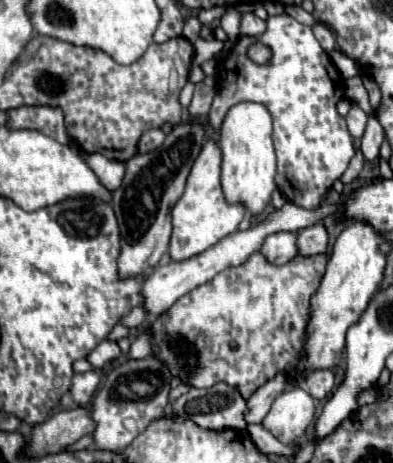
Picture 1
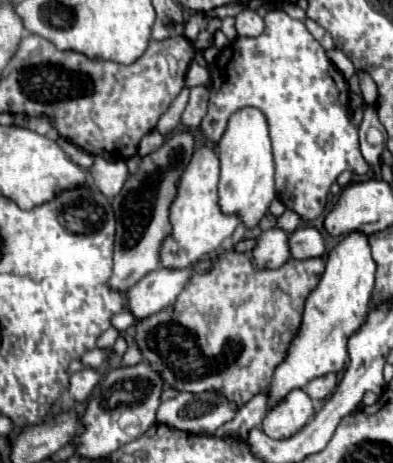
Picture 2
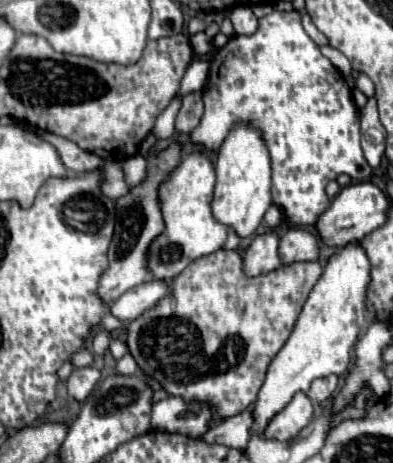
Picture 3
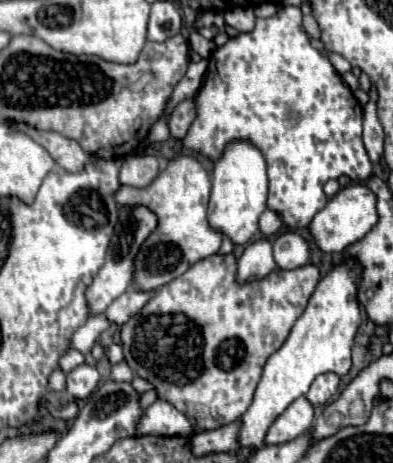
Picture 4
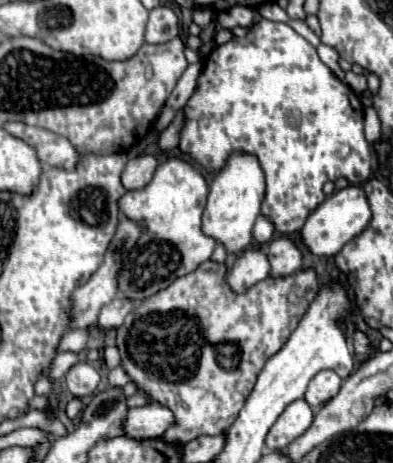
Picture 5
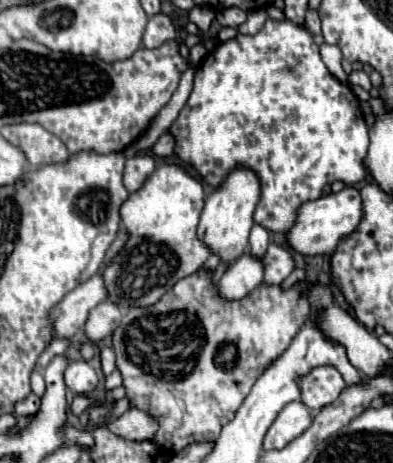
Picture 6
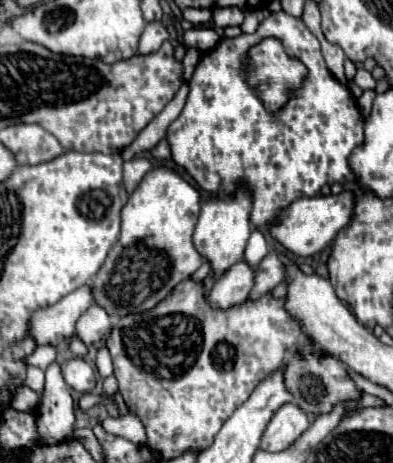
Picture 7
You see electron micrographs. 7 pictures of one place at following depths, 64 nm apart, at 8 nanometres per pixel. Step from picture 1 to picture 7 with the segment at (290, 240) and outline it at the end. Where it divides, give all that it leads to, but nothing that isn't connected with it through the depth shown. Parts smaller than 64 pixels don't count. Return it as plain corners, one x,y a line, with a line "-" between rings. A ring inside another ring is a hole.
246,262
234,264
226,274
222,274
208,294
208,304
212,308
228,310
242,304
252,288
252,268

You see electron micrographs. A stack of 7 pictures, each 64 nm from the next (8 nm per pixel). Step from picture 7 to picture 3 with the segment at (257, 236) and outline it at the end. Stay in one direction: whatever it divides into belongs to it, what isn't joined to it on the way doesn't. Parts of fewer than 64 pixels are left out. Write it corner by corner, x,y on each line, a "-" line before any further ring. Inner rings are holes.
272,204
272,206
266,210
266,214
264,214
264,222
262,222
262,224
264,224
266,228
278,228
282,222
284,222
284,216
282,216
280,208

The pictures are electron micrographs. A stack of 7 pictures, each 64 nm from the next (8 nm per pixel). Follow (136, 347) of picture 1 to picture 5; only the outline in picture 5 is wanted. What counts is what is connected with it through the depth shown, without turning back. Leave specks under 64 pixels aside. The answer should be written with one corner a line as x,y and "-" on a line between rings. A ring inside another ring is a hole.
116,366
116,368
108,374
108,384
110,384
110,386
124,386
128,380
130,380
130,378
126,376
126,372
124,372
120,366

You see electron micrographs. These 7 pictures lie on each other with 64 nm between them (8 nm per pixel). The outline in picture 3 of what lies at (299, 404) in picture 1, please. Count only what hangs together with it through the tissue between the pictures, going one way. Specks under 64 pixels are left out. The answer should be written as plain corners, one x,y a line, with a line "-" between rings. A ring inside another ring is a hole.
298,392
292,402
280,410
270,424
264,430
264,436
268,440
290,440
294,436
298,436
298,432
308,426
312,422
314,414
312,414
312,402
306,394

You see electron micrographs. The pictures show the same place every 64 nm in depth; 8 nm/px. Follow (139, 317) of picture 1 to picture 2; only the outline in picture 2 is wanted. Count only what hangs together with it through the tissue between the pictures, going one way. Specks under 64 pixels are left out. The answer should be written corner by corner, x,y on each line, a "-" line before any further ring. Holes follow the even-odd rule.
120,312
120,314
112,316
112,326
114,326
118,332
124,332
124,330
130,328
134,322
136,322
136,318
134,318
130,312

